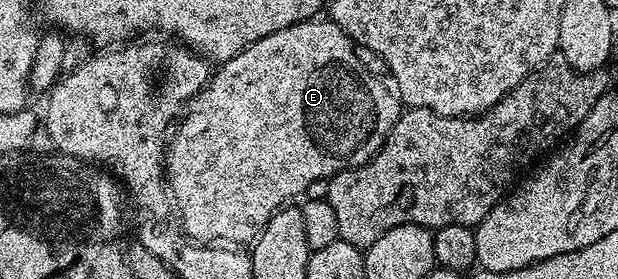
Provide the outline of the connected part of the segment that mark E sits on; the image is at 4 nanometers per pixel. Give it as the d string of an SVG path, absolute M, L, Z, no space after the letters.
M312 19L299 21L284 29L273 31L251 45L246 45L233 59L222 62L219 71L210 76L209 82L190 101L186 102L183 119L178 120L165 145L165 185L170 200L177 210L177 217L183 220L181 229L195 243L226 243L231 247L247 247L269 223L269 219L279 209L284 208L294 197L302 198L309 183L317 179L330 179L336 173L346 169L355 169L379 154L379 148L385 143L393 123L401 112L401 102L390 88L386 89L358 57L356 46L347 32L338 23L330 19Z

